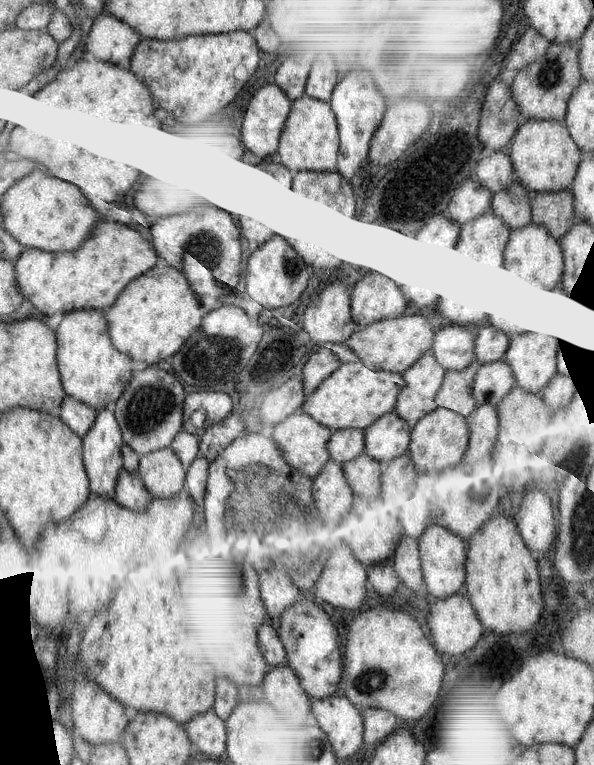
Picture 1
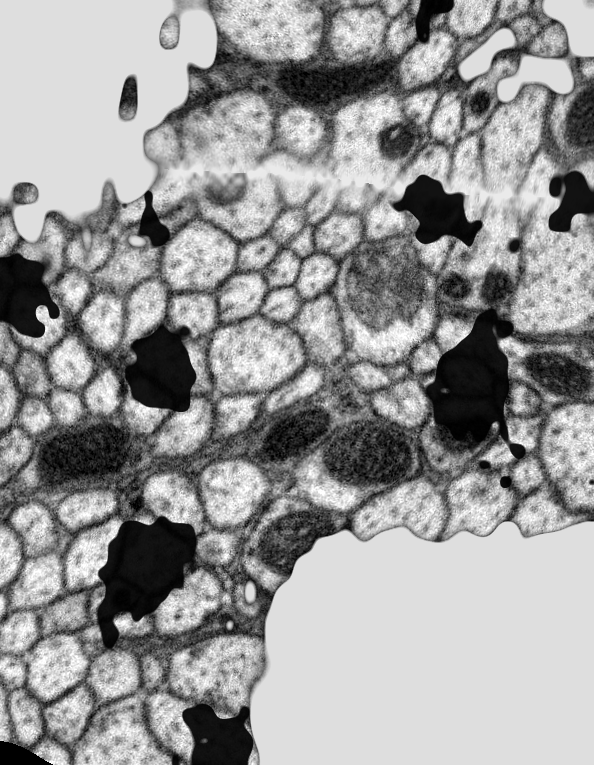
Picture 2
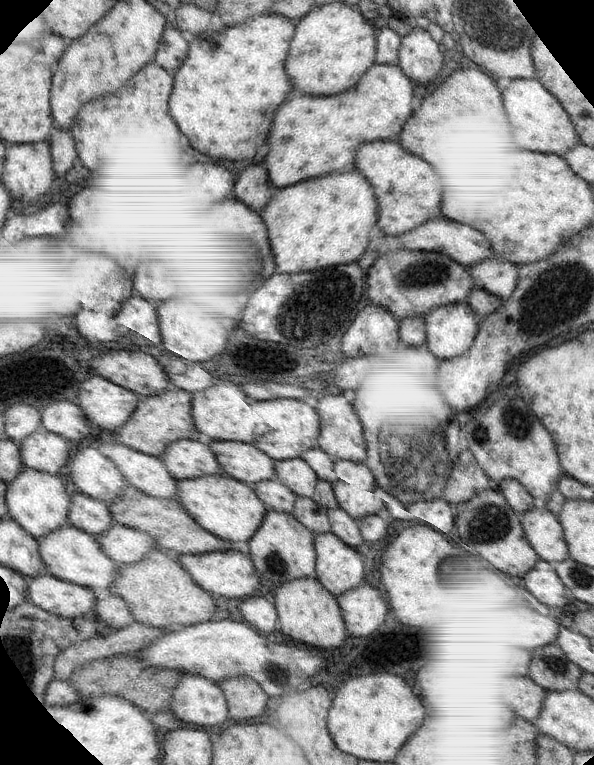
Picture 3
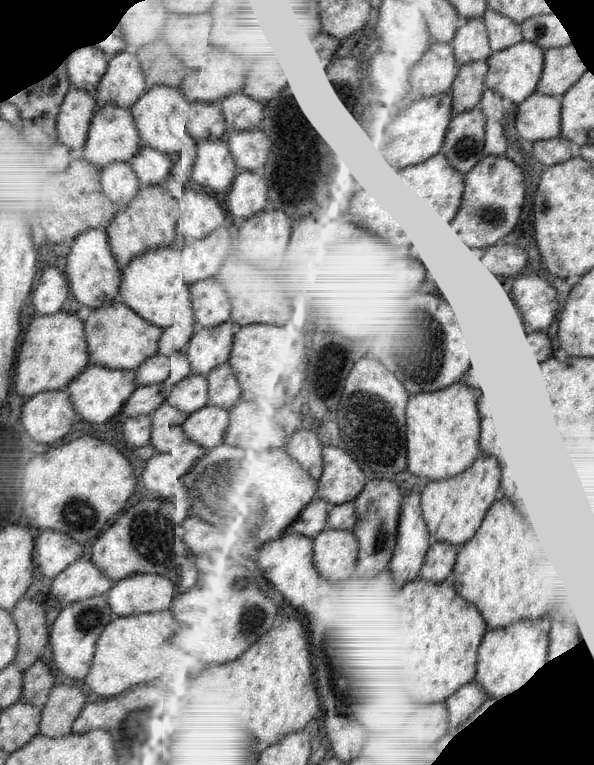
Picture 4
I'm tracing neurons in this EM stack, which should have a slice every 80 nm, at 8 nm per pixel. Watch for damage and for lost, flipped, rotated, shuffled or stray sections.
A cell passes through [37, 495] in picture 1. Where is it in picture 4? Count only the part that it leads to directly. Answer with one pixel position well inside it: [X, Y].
[431, 641]

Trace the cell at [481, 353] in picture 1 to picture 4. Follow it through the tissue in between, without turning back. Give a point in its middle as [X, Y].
[152, 166]

